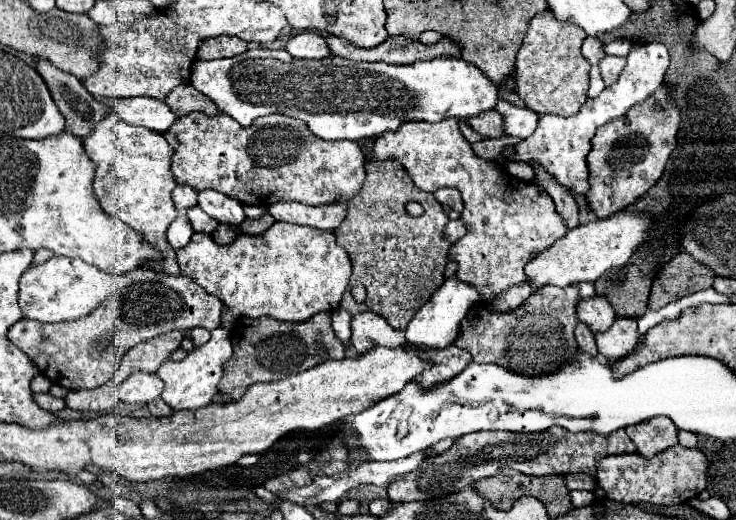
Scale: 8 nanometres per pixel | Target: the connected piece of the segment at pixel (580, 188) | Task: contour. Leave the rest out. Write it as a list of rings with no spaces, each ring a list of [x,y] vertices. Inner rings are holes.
[[[660,42],[634,44],[628,54],[628,64],[620,72],[614,86],[604,88],[604,92],[596,98],[588,98],[582,104],[580,112],[574,116],[568,116],[568,118],[552,116],[552,114],[540,116],[536,132],[516,146],[514,160],[522,160],[522,162],[536,160],[550,174],[554,174],[562,186],[584,196],[584,192],[588,190],[588,186],[586,186],[586,182],[588,182],[586,154],[590,152],[590,140],[592,140],[596,128],[608,124],[610,120],[614,120],[618,116],[624,116],[634,104],[640,104],[646,98],[650,98],[650,94],[654,94],[660,88],[660,84],[664,82],[664,74],[669,65],[670,56],[664,44],[660,44]]]

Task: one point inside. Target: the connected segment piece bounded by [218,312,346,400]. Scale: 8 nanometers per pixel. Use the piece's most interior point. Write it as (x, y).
(265, 350)

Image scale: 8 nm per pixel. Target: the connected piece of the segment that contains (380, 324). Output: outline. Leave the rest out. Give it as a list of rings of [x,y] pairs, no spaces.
[[[366,310],[352,316],[352,346],[358,354],[366,354],[374,346],[402,348],[408,346],[408,342],[404,330],[394,330],[382,316]]]

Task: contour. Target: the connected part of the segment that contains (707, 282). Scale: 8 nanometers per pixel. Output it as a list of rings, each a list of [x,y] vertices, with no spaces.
[[[680,252],[654,278],[648,306],[650,310],[660,310],[662,306],[676,302],[678,298],[690,296],[696,290],[712,288],[712,282],[714,274],[706,266],[698,264],[688,254]]]

